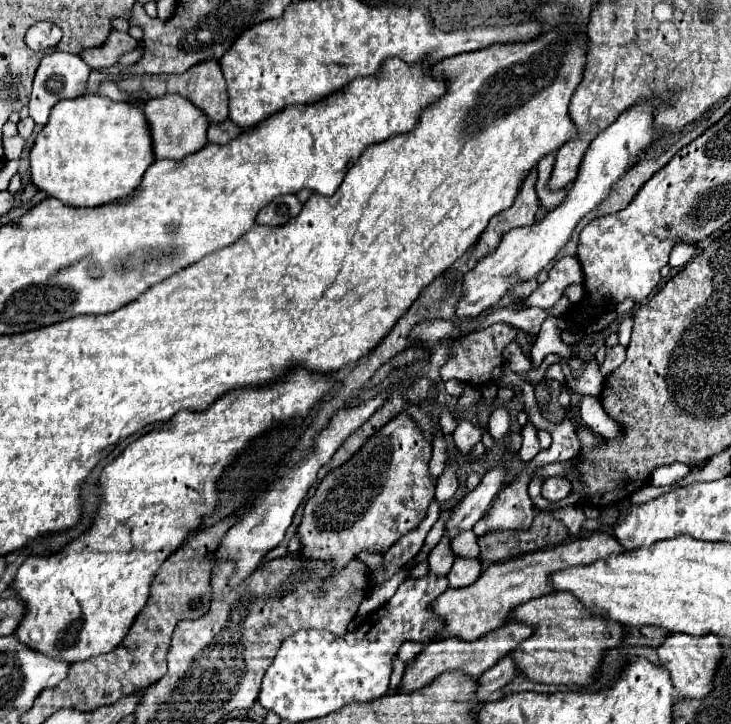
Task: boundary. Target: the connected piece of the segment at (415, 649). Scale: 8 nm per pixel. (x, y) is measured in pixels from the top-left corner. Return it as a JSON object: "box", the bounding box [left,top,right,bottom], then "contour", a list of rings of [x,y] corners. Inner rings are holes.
{"box":[398,643,422,665],"contour":[[[406,643],[406,645],[402,645],[398,657],[404,661],[404,665],[408,665],[408,663],[412,663],[416,659],[416,655],[420,653],[420,649],[422,649],[420,643]]]}

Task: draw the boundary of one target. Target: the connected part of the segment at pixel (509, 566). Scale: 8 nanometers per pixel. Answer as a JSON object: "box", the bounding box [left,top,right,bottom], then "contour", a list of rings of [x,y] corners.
{"box":[434,531,624,641],"contour":[[[596,531],[588,537],[576,539],[572,543],[556,545],[552,549],[542,549],[534,553],[526,553],[520,557],[512,557],[500,563],[492,563],[484,569],[476,583],[462,589],[446,589],[434,603],[434,611],[446,619],[446,627],[438,635],[440,639],[448,635],[458,635],[464,641],[476,641],[484,633],[502,627],[508,623],[508,617],[514,607],[542,595],[554,593],[554,585],[550,583],[550,575],[562,571],[572,565],[590,565],[598,559],[610,557],[610,553],[624,553],[624,547],[608,533]]]}

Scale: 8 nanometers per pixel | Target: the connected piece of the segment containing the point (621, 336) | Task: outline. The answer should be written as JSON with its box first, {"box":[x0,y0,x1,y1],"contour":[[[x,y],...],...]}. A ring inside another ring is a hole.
{"box":[618,317,632,345],"contour":[[[626,317],[620,321],[620,329],[618,329],[618,341],[620,345],[628,345],[630,341],[630,331],[632,331],[632,317]]]}

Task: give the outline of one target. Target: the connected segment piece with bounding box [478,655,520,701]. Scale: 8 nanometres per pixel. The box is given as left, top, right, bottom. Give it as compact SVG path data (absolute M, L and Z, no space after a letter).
M508 655L502 661L498 661L492 669L488 669L482 677L480 677L480 687L478 687L478 699L486 701L494 691L502 689L506 683L510 683L516 675L518 675L518 667L516 661Z

